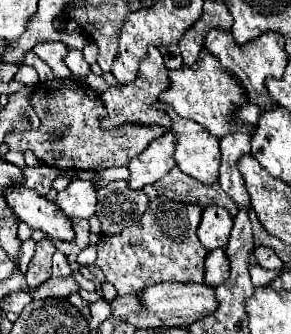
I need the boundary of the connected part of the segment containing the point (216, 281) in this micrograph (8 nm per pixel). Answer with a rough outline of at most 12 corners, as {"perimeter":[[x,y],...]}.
{"perimeter":[[224,250],[208,252],[204,284],[220,286],[228,278]]}

